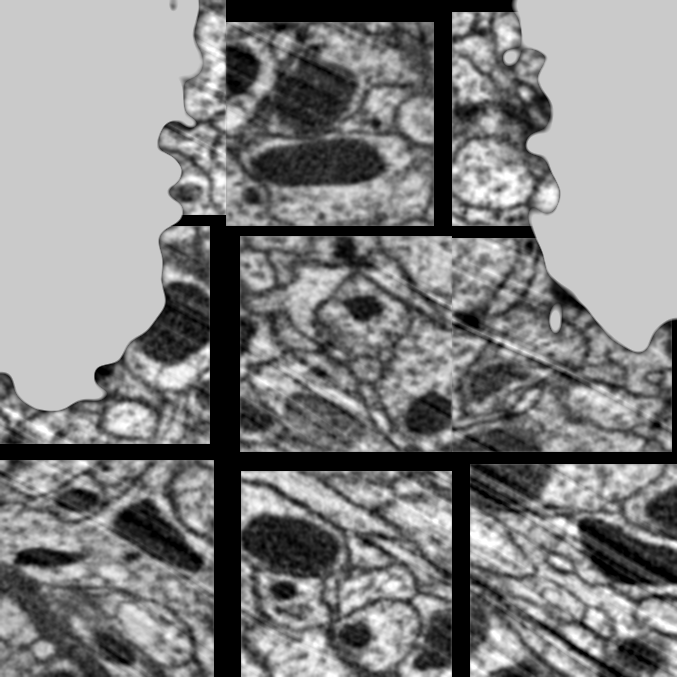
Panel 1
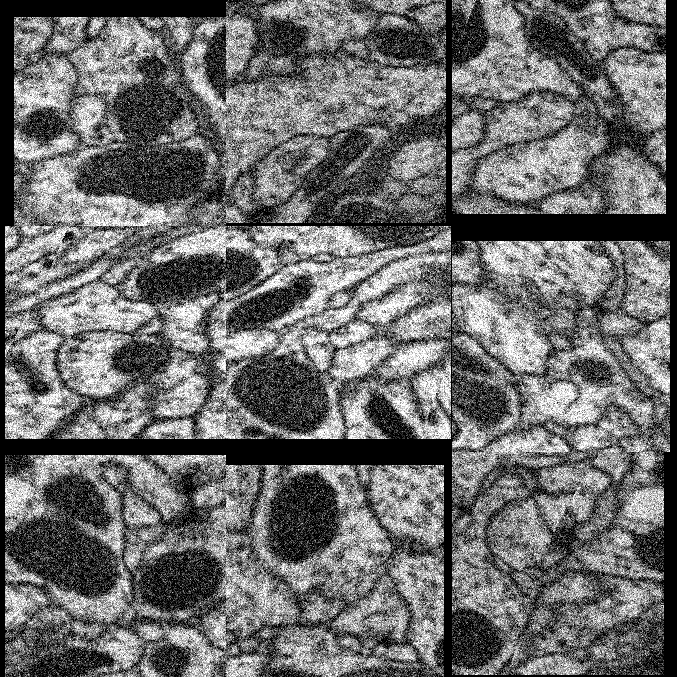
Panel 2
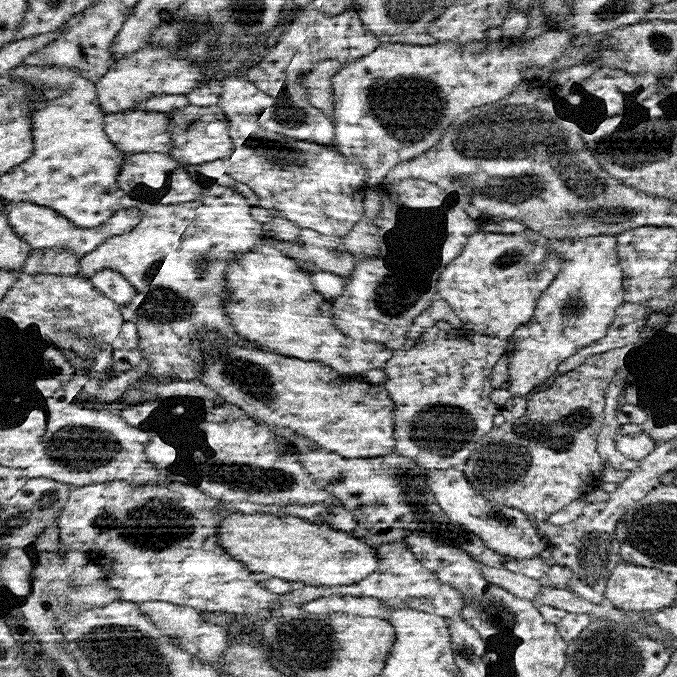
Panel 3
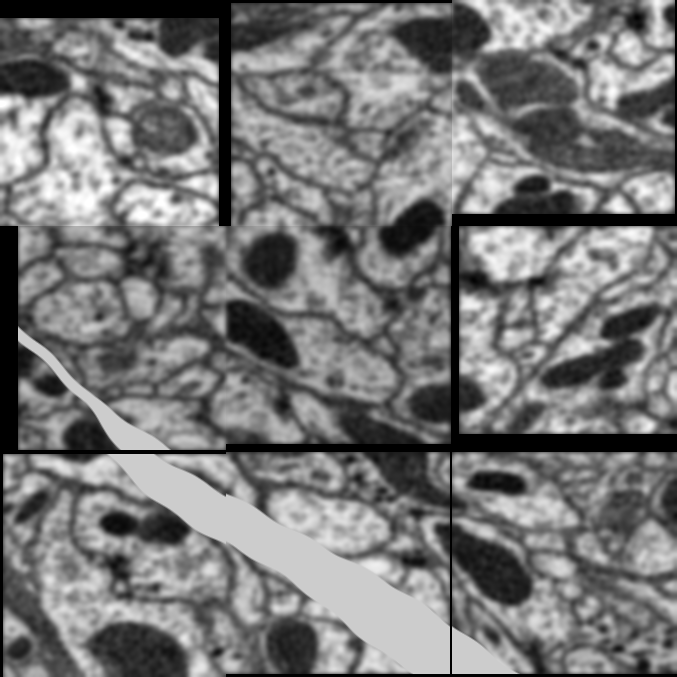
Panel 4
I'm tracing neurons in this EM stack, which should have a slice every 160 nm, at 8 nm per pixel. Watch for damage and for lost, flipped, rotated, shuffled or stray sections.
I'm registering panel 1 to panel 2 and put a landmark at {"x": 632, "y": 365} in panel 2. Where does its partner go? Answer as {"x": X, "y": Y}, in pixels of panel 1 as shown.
{"x": 462, "y": 96}

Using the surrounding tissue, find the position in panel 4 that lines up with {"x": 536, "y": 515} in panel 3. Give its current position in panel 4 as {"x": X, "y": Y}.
{"x": 556, "y": 479}

